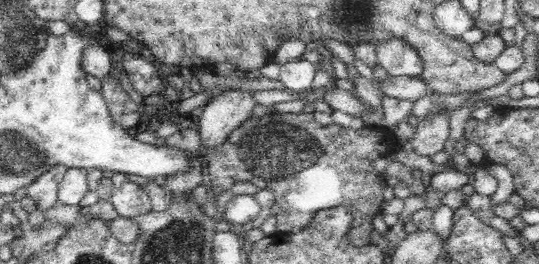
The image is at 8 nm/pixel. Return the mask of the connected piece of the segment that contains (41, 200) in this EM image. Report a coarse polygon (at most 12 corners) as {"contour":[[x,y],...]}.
{"contour":[[61,164],[37,176],[26,195],[36,212],[35,228],[58,203],[59,184],[68,169]]}

